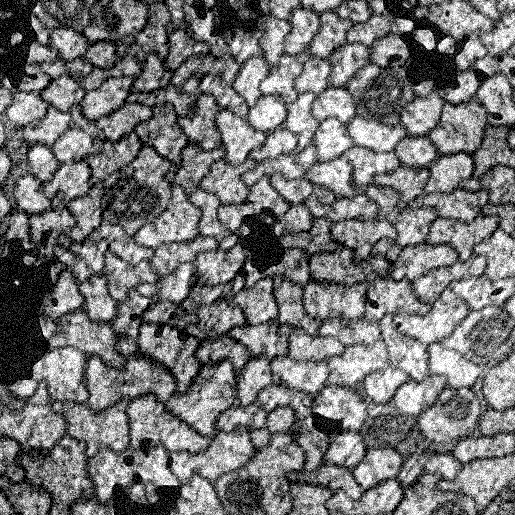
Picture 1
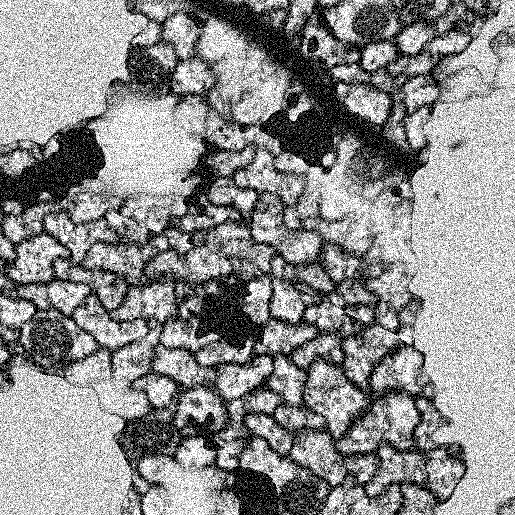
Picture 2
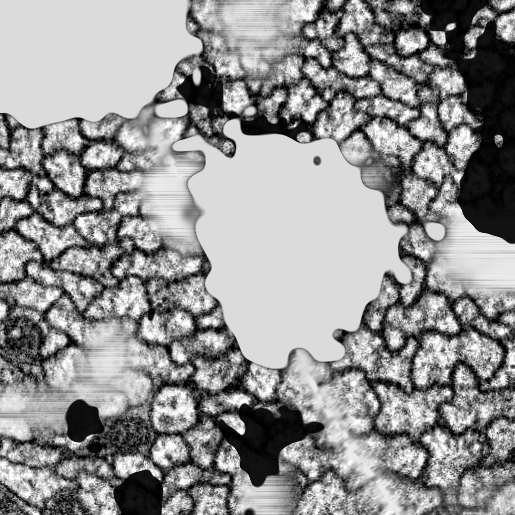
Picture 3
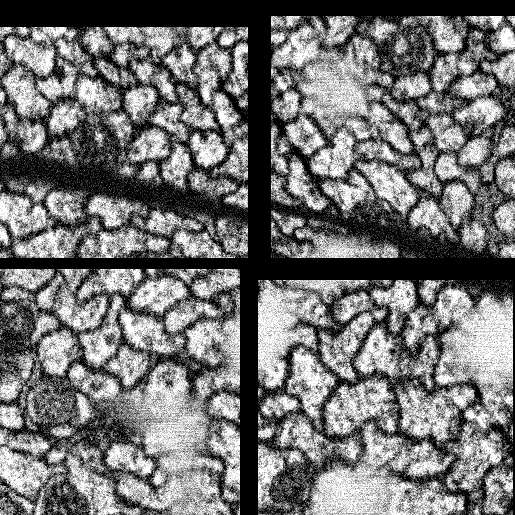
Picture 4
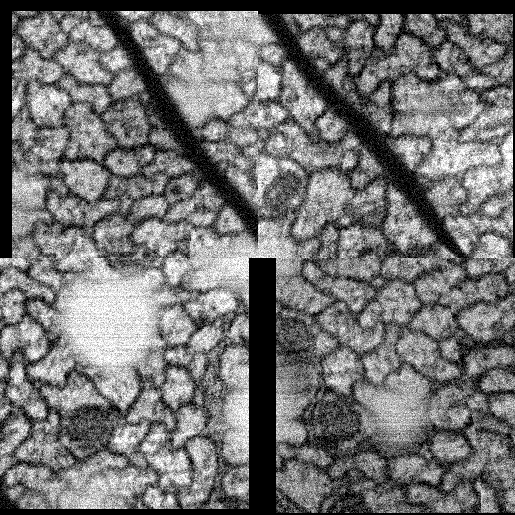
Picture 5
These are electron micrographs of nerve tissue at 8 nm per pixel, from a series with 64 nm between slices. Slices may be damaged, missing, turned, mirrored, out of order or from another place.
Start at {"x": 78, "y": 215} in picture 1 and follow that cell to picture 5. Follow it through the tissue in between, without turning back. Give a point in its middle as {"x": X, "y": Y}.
{"x": 124, "y": 440}

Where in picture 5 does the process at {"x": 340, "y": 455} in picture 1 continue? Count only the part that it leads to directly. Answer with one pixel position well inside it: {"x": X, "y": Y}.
{"x": 450, "y": 447}

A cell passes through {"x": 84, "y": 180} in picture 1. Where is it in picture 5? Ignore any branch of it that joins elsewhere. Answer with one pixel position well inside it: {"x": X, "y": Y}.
{"x": 148, "y": 405}

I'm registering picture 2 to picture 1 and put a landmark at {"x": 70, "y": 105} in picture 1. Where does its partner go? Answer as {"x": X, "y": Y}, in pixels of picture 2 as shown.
{"x": 406, "y": 108}

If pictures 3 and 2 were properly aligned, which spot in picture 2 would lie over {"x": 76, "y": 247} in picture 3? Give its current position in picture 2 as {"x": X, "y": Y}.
{"x": 102, "y": 242}

